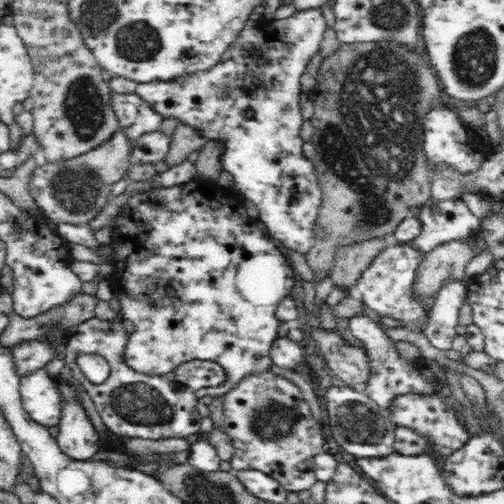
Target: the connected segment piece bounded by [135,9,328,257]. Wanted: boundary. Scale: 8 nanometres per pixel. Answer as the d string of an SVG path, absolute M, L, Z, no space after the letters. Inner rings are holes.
M316 9L297 10L292 16L286 19L265 20L261 24L248 20L246 29L242 30L242 34L240 34L238 40L230 46L230 49L224 52L223 59L220 60L214 68L206 70L206 73L200 73L194 77L173 80L173 82L168 83L154 82L148 85L137 85L135 89L135 94L138 97L144 98L147 102L150 102L153 109L160 112L165 118L178 118L184 124L197 126L197 128L201 128L202 131L206 133L206 137L210 140L214 140L214 138L219 138L220 140L220 138L223 138L223 140L229 142L222 163L224 170L232 174L236 188L243 194L243 198L252 200L260 215L259 220L270 230L270 237L273 240L280 240L286 248L290 248L292 252L296 252L296 256L302 257L308 256L308 252L312 250L322 211L322 204L324 204L324 191L322 190L322 181L320 181L320 177L318 177L316 163L314 163L312 159L308 159L304 156L304 148L302 148L304 140L302 140L302 136L300 136L300 130L302 130L302 125L305 121L304 116L301 114L299 104L299 95L301 93L300 78L302 78L302 75L306 72L306 66L308 66L310 58L318 52L320 42L324 40L323 36L327 26L328 24L325 22L324 17ZM246 108L255 109L256 115L252 121L246 121L246 119L244 119L244 110L246 110Z

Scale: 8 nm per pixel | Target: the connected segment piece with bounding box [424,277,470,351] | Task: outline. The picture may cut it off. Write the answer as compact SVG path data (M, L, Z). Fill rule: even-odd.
M446 279L431 300L430 322L424 332L431 344L440 350L452 348L458 328L460 308L466 304L470 279Z

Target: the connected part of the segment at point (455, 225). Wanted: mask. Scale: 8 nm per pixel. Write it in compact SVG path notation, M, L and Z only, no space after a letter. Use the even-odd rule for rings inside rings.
M461 198L426 202L415 208L410 217L420 223L414 246L424 254L450 239L476 237L480 228L479 218Z

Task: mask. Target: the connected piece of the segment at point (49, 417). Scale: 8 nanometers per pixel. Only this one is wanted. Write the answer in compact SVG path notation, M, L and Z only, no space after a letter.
M44 370L22 378L19 393L22 408L34 422L45 427L59 424L61 398Z

